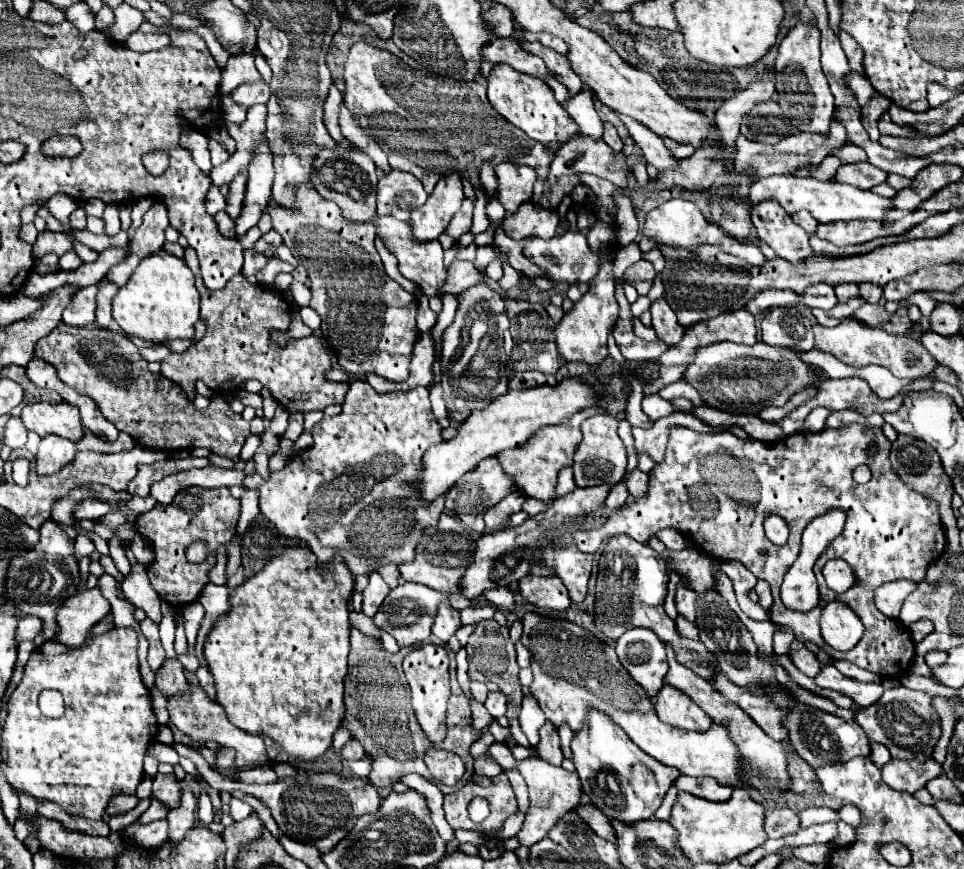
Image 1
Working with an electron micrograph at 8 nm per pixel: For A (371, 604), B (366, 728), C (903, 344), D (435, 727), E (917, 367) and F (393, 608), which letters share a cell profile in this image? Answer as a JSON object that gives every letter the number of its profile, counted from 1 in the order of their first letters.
{"A":1,"B":2,"C":3,"D":4,"E":3,"F":5}

